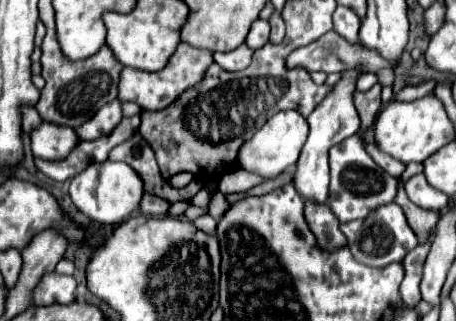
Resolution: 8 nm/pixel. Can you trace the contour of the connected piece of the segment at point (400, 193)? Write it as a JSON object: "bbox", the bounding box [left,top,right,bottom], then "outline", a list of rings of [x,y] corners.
{"bbox":[395,177,439,241],"outline":[[[399,177],[399,189],[397,189],[395,203],[403,209],[407,221],[409,221],[411,229],[415,231],[415,235],[419,237],[419,241],[425,241],[427,235],[429,235],[429,229],[437,225],[439,215],[437,215],[435,211],[427,211],[427,209],[417,207],[417,205],[407,197],[407,193],[405,193],[405,189],[403,189],[403,181],[401,181],[401,177]]]}

